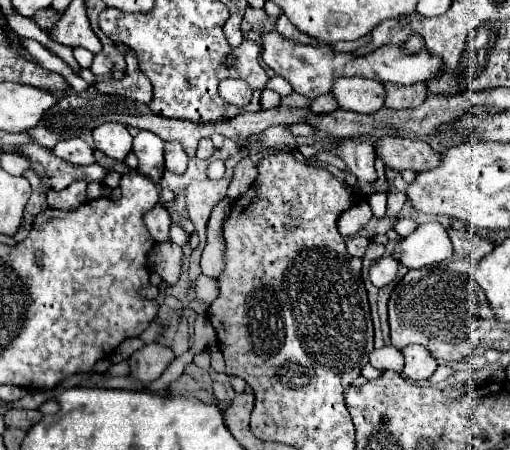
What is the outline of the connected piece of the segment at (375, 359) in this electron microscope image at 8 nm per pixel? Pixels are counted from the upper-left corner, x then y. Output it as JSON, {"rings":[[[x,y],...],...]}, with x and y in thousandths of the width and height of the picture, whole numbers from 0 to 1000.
{"rings":[[[757,767],[757,771],[733,776],[725,784],[725,811],[737,816],[737,820],[749,820],[749,824],[769,820],[776,829],[788,829],[788,820],[792,820],[792,793],[788,793],[788,784],[776,771]]]}

